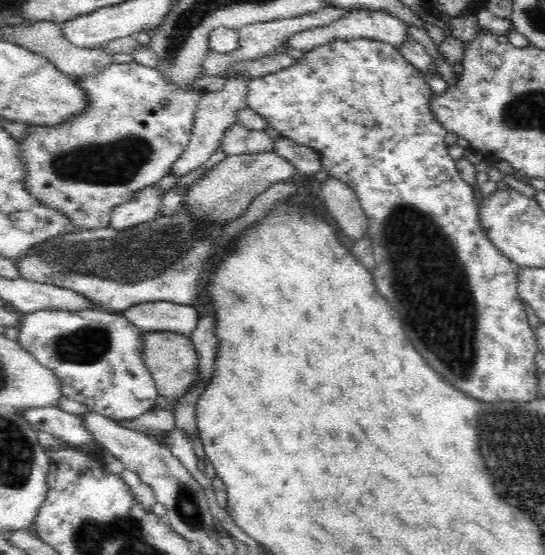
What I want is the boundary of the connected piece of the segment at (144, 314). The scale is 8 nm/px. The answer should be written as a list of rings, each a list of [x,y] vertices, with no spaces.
[[[168,301],[135,304],[123,315],[144,333],[170,331],[186,337],[192,336],[200,318],[195,306]]]

